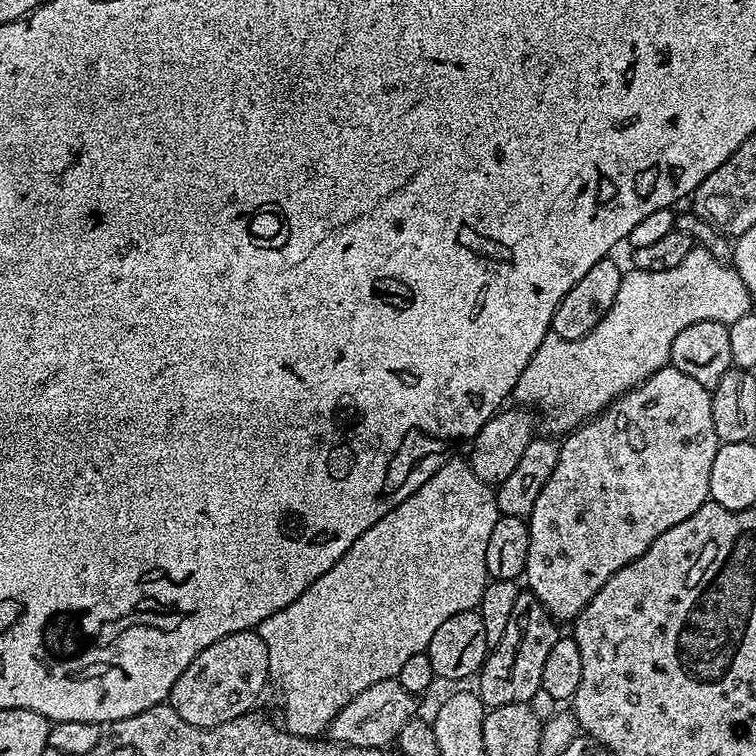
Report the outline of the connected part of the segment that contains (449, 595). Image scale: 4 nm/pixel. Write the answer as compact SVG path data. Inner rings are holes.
M449 458L431 478L422 482L422 486L418 486L418 490L414 490L414 494L410 494L410 498L406 498L406 502L394 506L394 510L390 510L386 518L378 518L378 522L374 522L374 526L370 526L370 530L366 530L366 534L362 534L362 538L358 538L354 546L350 546L350 550L346 550L346 554L342 554L342 558L338 558L338 562L334 562L334 566L326 570L326 574L322 574L322 578L310 582L304 593L294 598L294 602L290 602L290 606L278 610L278 614L260 623L258 631L262 642L266 642L268 651L268 675L274 688L276 684L277 690L280 691L280 704L284 707L282 724L287 732L295 736L319 737L327 731L328 725L340 713L342 706L346 706L346 702L354 702L354 698L358 698L362 690L374 686L374 682L397 679L406 661L414 658L414 654L427 652L430 638L434 638L438 626L442 626L446 618L454 618L454 614L479 609L480 599L490 579L486 570L486 546L490 542L494 522L498 522L500 517L496 488L482 482L482 478L478 478L478 474L474 474L474 470L468 465L467 459Z

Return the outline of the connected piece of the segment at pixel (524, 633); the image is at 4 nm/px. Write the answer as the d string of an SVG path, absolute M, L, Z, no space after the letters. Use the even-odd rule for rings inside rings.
M521 590L518 602L514 602L514 614L510 614L510 626L506 626L506 634L502 634L502 642L489 651L478 673L478 695L485 709L532 701L540 689L546 657L562 635L561 629L556 628L559 628L557 621L553 620L544 603L533 592Z

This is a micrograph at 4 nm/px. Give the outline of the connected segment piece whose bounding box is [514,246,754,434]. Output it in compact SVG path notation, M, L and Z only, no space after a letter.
M694 246L690 254L686 254L684 261L674 266L674 270L651 272L632 268L625 271L620 277L614 306L610 306L606 318L602 318L602 322L598 322L598 326L594 326L594 330L590 330L586 338L567 340L550 334L544 339L542 346L534 350L534 358L530 358L526 370L522 370L522 378L518 378L516 383L515 403L535 410L538 416L540 411L540 416L550 431L567 434L593 416L599 416L618 397L646 382L646 378L665 367L672 359L670 346L674 346L674 338L678 338L679 332L686 330L686 326L707 320L733 324L738 322L738 318L753 311L752 300L754 293L748 289L746 282L742 282L735 267L699 246Z

